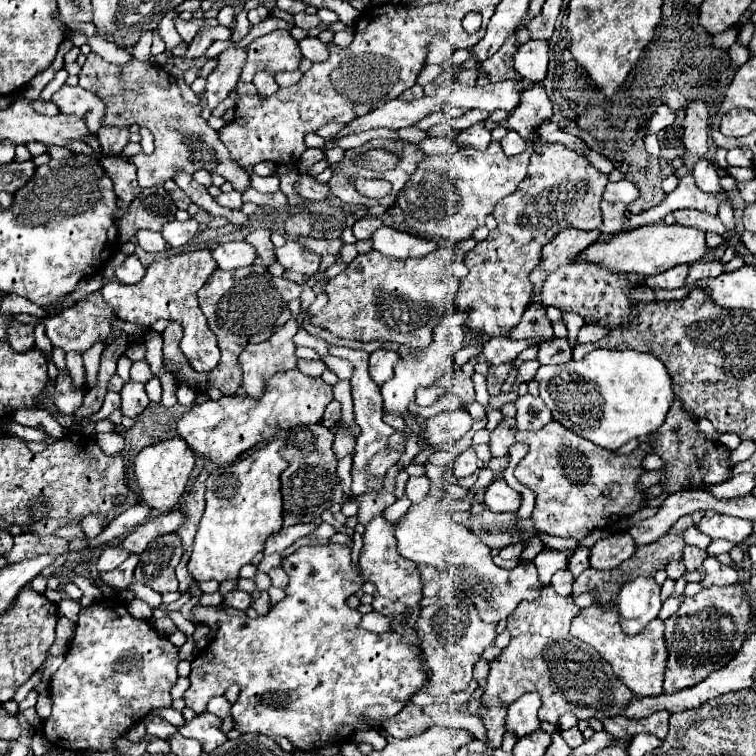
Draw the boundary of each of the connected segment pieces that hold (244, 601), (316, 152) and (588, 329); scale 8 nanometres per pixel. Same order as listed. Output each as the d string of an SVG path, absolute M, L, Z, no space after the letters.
M233 589L233 591L229 591L229 593L225 595L225 603L231 605L231 607L235 607L235 609L245 611L245 609L249 609L249 605L251 605L251 595L249 595L249 593L243 593L243 591L239 591L239 589Z
M307 149L307 151L301 155L301 159L297 161L299 173L307 173L319 159L323 159L323 155L325 155L323 149Z
M583 325L579 329L579 335L577 335L577 343L593 343L593 341L599 341L607 335L607 331L603 327L597 327L597 325Z

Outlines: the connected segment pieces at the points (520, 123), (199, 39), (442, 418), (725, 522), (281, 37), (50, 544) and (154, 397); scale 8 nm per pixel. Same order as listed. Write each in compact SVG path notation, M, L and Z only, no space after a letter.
M533 83L523 91L523 101L519 103L519 109L513 109L511 116L507 120L498 124L487 119L484 124L490 131L501 125L507 130L519 131L529 141L537 141L537 137L533 135L533 127L537 127L539 123L551 119L551 115L553 115L551 103L547 99L547 93L545 93L543 85Z
M209 25L209 27L201 27L199 29L199 33L195 35L195 39L189 43L189 49L187 49L187 59L193 59L193 57L201 57L207 49L209 49L209 45L213 43L213 41L217 41L217 39L221 39L221 41L227 41L227 39L231 39L231 31L229 31L229 27L221 27L221 25Z
M453 409L427 419L425 425L427 425L427 441L431 445L443 445L453 443L453 439L465 437L473 427L473 419L465 409Z
M713 515L711 519L703 517L695 527L711 539L727 539L731 543L741 543L747 535L751 535L751 521L729 515Z
M287 29L283 31L271 31L263 37L257 37L247 47L247 61L241 71L241 79L245 83L253 81L253 75L257 71L293 71L299 67L301 51L297 41L291 37Z
M23 533L19 537L15 537L15 543L11 547L11 551L7 551L3 557L7 559L7 563L15 563L27 557L35 557L39 553L55 553L61 555L67 551L67 541L61 537L39 537L35 533Z
M153 377L151 381L147 381L145 389L147 389L147 395L149 395L151 401L155 401L155 403L161 401L161 383L159 383L157 377Z

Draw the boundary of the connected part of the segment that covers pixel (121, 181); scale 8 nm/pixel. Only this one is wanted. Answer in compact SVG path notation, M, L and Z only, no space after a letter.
M103 155L101 165L103 165L105 173L111 177L115 195L121 201L131 203L141 193L141 187L137 183L135 165L127 157L107 157L107 155Z

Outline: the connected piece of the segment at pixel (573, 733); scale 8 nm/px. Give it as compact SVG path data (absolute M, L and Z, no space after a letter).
M577 727L567 729L567 731L561 731L561 735L563 735L563 739L567 741L569 747L579 747L583 743L583 735L581 735L581 731Z

